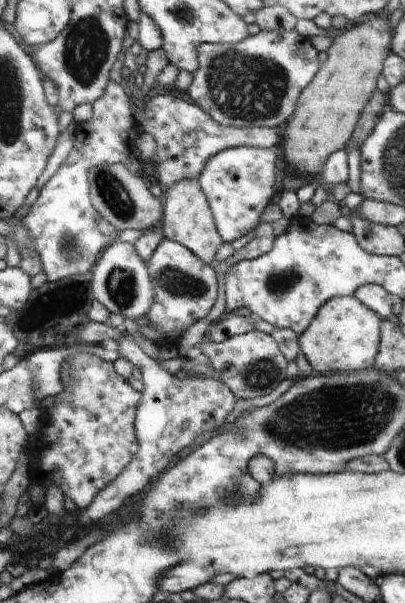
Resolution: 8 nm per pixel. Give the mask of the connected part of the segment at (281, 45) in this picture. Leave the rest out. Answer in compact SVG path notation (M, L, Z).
M261 30L237 45L201 44L198 47L199 69L194 73L188 97L219 125L234 128L282 128L294 114L302 89L312 82L318 70L318 51L312 49L308 38L296 41L296 31Z

